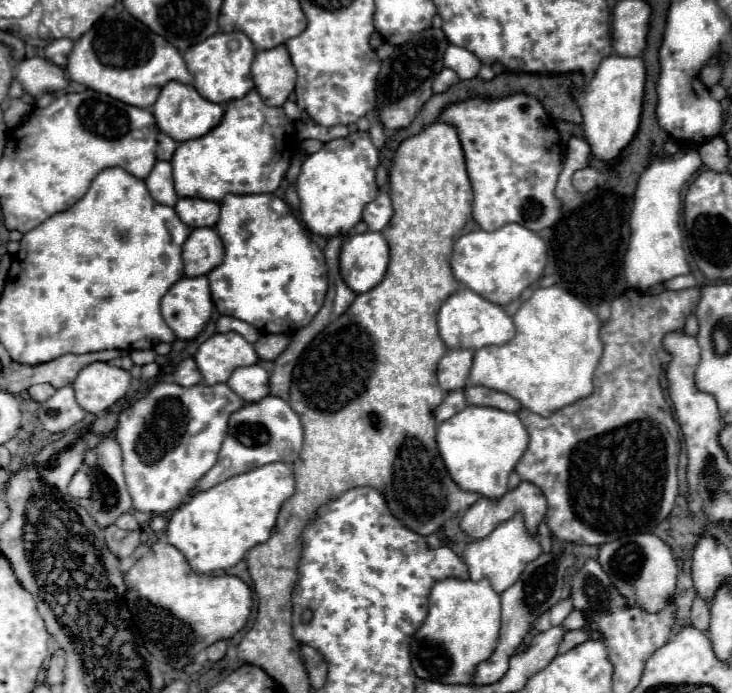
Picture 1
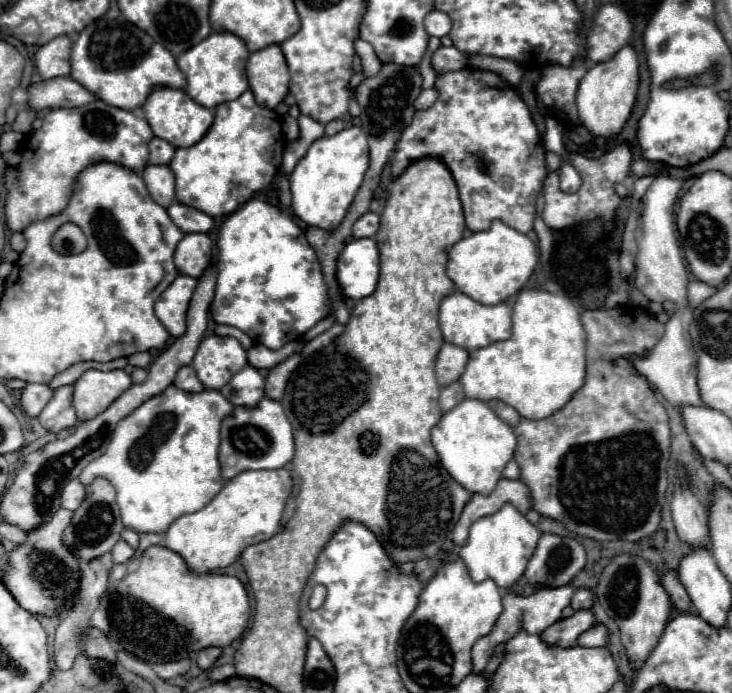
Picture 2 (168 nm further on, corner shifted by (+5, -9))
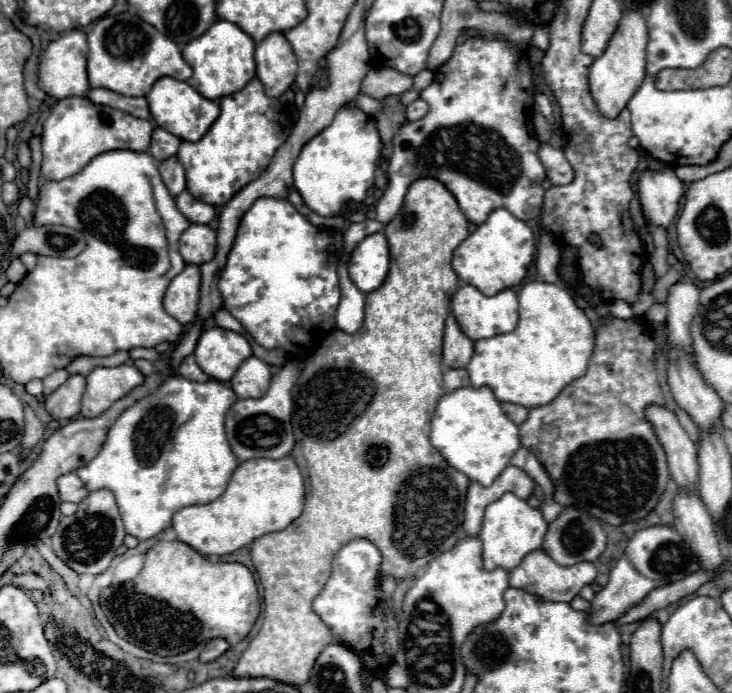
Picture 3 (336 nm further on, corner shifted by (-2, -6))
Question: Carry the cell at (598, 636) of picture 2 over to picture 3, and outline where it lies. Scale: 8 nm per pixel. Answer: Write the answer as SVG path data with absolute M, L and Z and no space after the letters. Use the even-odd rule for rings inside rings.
M695 571L693 575L687 575L685 579L681 581L675 581L675 583L669 583L665 587L659 587L659 589L653 589L641 603L637 603L635 607L631 607L625 615L621 615L615 625L627 625L627 623L637 623L637 621L643 621L647 619L653 611L659 611L691 593L695 593L705 581L711 579L711 573L707 571Z

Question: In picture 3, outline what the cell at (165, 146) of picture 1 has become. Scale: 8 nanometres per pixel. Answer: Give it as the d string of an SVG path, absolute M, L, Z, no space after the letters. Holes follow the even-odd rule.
M155 127L153 137L151 137L149 153L151 153L157 161L163 161L163 159L169 159L169 157L177 155L179 145L181 145L181 139L179 139L179 137L171 135L169 131L165 131L165 129L161 129L161 127Z

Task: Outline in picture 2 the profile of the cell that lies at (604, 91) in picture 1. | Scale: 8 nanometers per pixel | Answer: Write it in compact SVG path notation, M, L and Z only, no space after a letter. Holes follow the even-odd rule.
M630 44L622 46L608 62L592 66L580 80L576 104L582 124L594 136L616 136L626 124L638 92L638 56Z

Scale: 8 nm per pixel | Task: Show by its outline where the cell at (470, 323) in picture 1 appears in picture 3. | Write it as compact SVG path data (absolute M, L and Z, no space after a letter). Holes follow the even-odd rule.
M461 285L451 299L451 311L453 311L461 331L471 341L479 341L479 339L487 339L491 335L501 335L501 333L513 331L517 327L517 321L519 321L517 295L511 289L505 289L493 297L487 297L479 289L475 289L473 285Z

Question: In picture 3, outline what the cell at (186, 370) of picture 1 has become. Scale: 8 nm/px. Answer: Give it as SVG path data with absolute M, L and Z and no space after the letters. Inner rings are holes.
M189 355L189 357L183 359L183 363L179 365L177 373L179 373L181 377L189 379L189 381L209 381L209 375L205 375L205 373L199 369L199 365L195 363L195 357L193 357L193 355Z

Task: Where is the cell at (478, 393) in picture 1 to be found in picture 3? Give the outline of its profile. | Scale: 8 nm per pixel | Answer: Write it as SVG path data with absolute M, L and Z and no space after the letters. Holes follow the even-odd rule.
M501 403L503 411L507 413L507 417L515 423L515 425L521 425L525 419L527 419L527 409L523 405L517 405L517 403Z

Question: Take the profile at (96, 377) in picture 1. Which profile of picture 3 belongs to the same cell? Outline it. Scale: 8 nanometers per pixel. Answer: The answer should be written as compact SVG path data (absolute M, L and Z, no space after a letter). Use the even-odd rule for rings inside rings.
M133 365L97 367L87 375L83 393L81 417L97 417L107 411L117 399L125 397L133 387L143 383L143 375Z

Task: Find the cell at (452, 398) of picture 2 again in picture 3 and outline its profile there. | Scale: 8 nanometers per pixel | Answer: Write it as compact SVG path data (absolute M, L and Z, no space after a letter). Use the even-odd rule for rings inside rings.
M449 369L445 371L445 391L457 391L459 387L469 385L469 375L465 369Z

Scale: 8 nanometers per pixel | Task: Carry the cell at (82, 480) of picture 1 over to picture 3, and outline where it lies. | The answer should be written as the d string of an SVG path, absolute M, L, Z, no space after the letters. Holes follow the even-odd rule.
M67 473L63 477L59 477L57 481L59 485L59 493L61 493L61 501L69 501L69 503L81 503L89 491L87 487L83 487L83 481L77 477L77 473Z

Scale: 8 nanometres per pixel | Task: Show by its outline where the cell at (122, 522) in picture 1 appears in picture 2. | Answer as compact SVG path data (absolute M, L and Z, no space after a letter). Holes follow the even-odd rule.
M120 540L120 542L112 548L110 554L112 554L112 562L114 562L114 564L120 564L120 562L126 562L126 560L134 554L134 550L132 550L124 540Z

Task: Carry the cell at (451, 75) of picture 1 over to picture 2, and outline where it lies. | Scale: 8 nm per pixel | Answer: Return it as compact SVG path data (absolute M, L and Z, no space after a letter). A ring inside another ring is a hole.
M434 88L422 90L420 96L418 96L416 102L414 102L414 108L416 108L416 110L426 110L428 106L432 106L432 102L436 102L436 90L434 90Z

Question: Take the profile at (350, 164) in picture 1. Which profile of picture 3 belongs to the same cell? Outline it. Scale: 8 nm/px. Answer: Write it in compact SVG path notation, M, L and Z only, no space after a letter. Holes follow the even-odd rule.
M341 109L333 123L301 149L301 155L293 165L295 189L311 211L333 217L345 203L361 203L367 197L367 189L371 189L375 179L379 155L381 139L373 119L361 109Z

